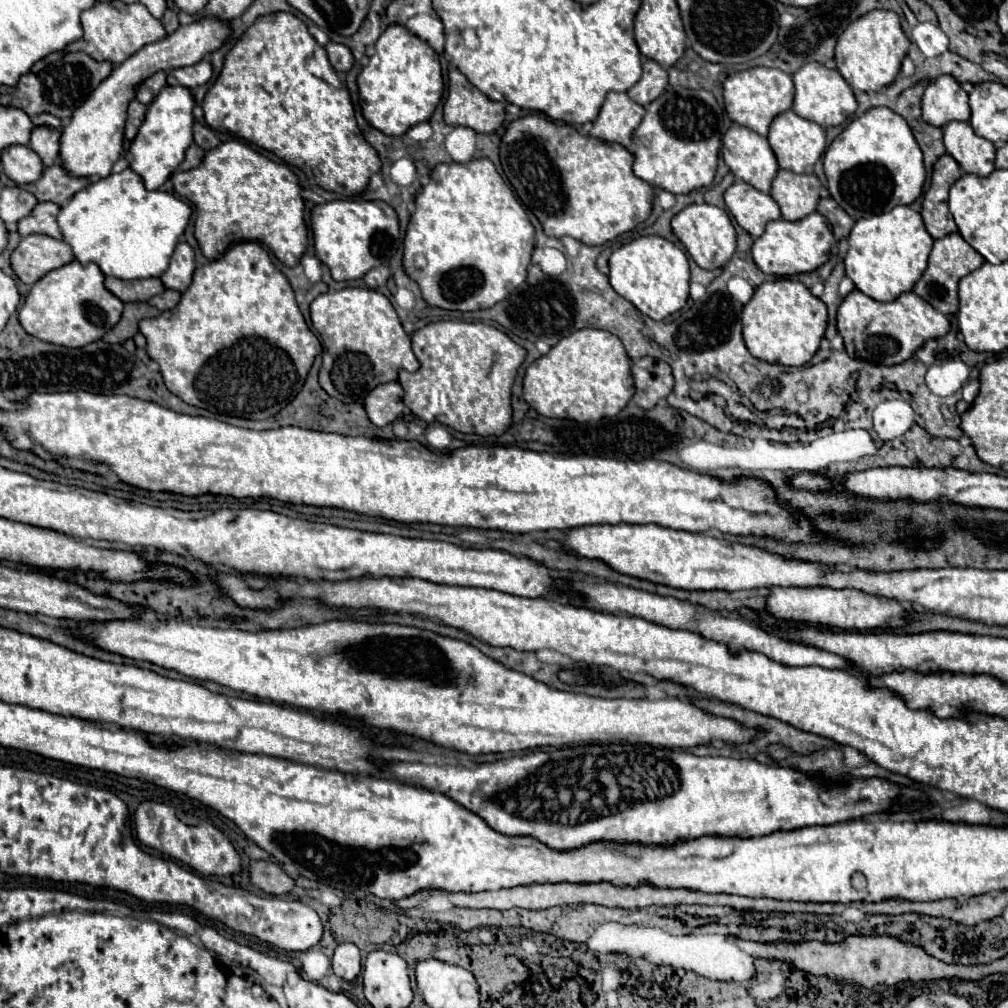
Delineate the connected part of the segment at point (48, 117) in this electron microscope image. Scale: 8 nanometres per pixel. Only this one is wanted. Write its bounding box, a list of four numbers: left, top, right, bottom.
[33,113,61,129]

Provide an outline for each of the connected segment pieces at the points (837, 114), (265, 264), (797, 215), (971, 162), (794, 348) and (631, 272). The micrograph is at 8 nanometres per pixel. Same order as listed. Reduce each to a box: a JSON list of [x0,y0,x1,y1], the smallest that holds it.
[[793,63,857,129],[139,241,321,419],[771,169,821,221],[943,121,995,177],[741,279,827,367],[609,235,689,321]]

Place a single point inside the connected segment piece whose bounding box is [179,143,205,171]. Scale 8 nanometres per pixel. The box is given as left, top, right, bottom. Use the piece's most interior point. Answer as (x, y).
(195, 154)

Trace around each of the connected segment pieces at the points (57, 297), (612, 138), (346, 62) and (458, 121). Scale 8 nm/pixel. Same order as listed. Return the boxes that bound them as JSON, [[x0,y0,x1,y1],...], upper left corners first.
[[19,261,123,347],[591,93,645,147],[327,43,353,73],[443,69,505,133]]

